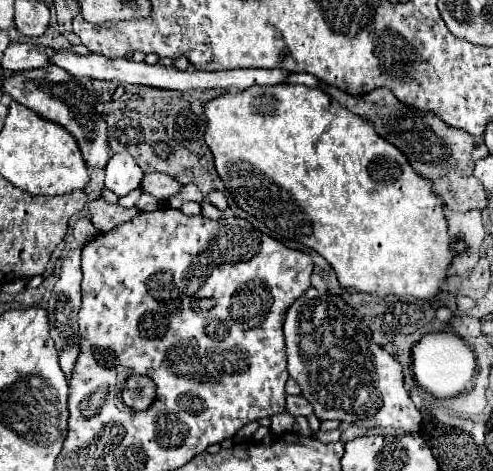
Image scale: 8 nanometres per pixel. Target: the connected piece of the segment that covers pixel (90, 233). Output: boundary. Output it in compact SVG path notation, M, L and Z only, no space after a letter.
M79 219L73 227L73 237L81 243L81 245L87 245L91 239L95 239L97 231L93 227L93 223L89 219Z

